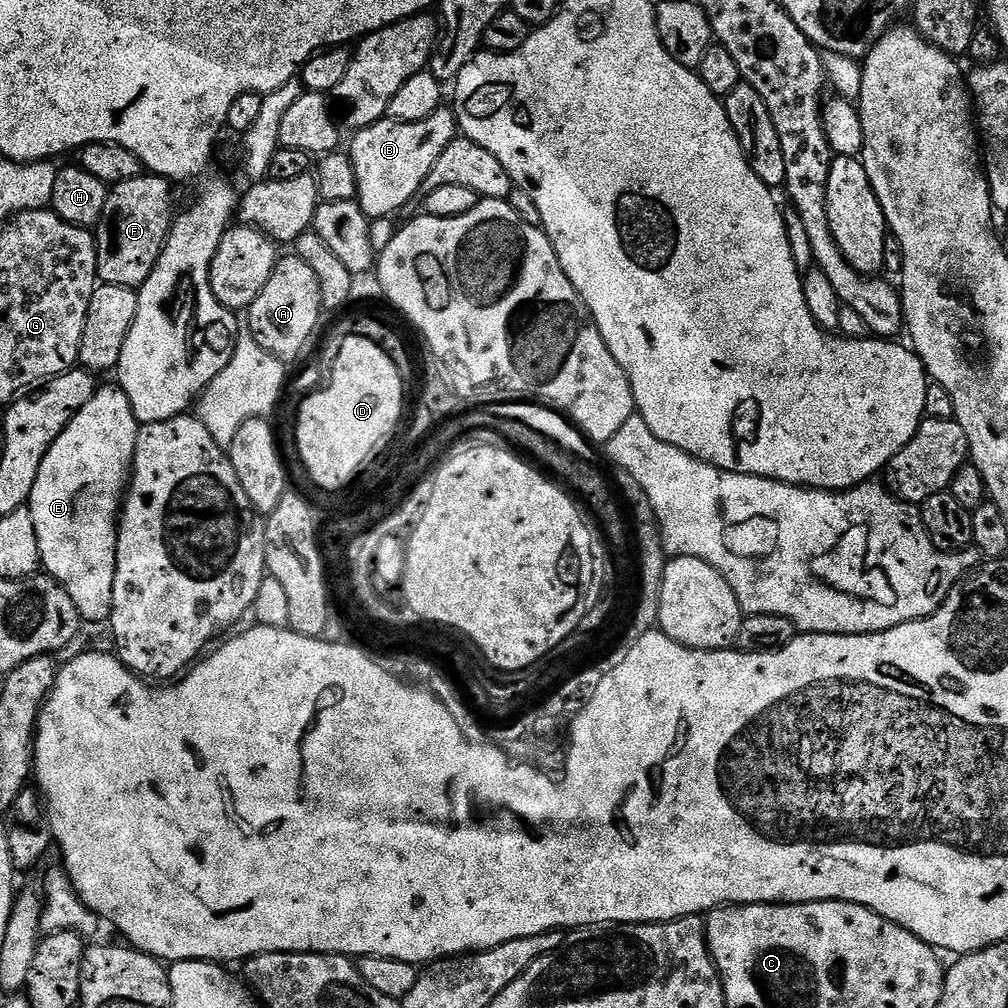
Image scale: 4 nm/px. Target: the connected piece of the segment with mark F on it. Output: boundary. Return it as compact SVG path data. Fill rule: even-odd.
M151 174L111 185L106 210L94 229L100 284L139 289L150 278L172 229L172 188L165 176Z

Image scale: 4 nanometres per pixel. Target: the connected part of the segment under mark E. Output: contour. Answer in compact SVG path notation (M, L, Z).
M119 386L97 387L94 398L74 414L74 418L62 430L62 434L50 446L38 479L28 499L27 508L34 518L34 530L38 534L38 550L43 571L58 581L70 594L74 606L78 606L81 621L100 624L112 615L114 602L114 570L116 569L116 533L122 501L130 483L132 459L136 456L136 436L140 433L130 398L126 398Z

